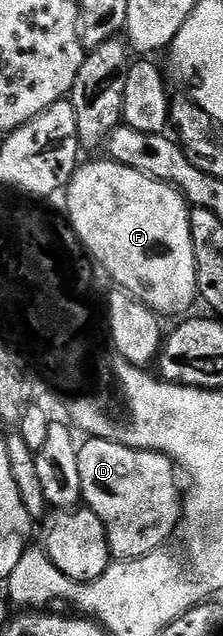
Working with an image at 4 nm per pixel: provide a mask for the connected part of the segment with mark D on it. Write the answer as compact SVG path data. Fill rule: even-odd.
M92 437L83 442L78 445L82 500L106 525L111 554L130 561L157 553L174 537L174 528L184 517L184 497L180 489L178 493L174 462L162 453L130 449L120 441Z

